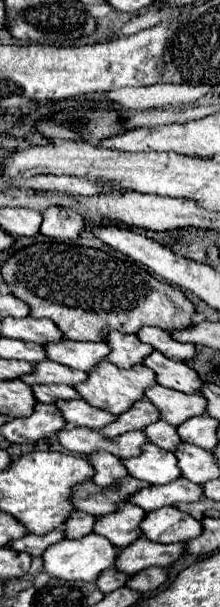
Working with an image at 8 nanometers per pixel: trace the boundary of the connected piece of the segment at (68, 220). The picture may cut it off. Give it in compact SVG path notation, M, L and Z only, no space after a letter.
M51 205L43 209L41 217L43 217L41 233L55 241L71 241L79 237L79 231L85 225L85 219L81 213L59 205Z

